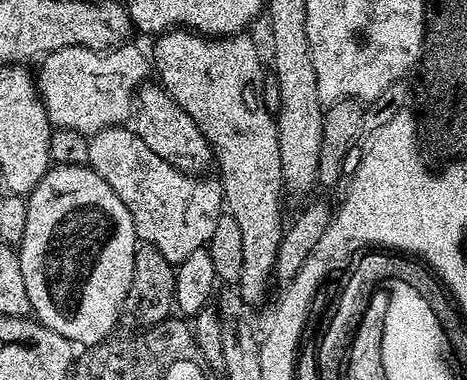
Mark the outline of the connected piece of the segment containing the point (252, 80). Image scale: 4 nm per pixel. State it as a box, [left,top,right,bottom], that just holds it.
[151,27,283,307]

